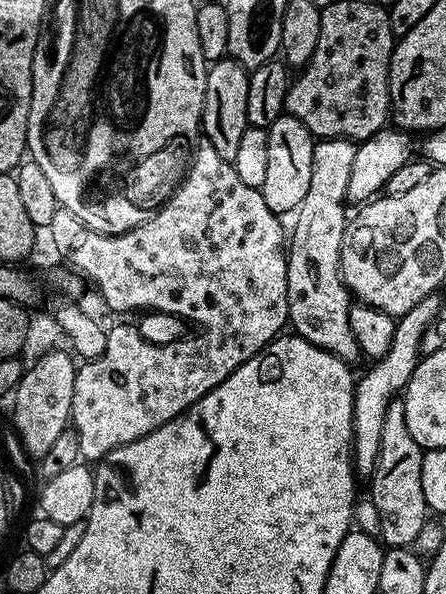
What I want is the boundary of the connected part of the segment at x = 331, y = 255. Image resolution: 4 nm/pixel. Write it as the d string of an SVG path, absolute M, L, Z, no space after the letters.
M336 136L316 139L309 194L305 194L294 213L295 229L292 232L290 229L289 247L286 249L287 318L294 335L348 362L355 362L361 356L357 338L353 338L353 326L349 326L353 297L343 283L343 271L339 269L341 242L345 238L349 219L349 174L353 171L356 147L356 141L342 140Z

